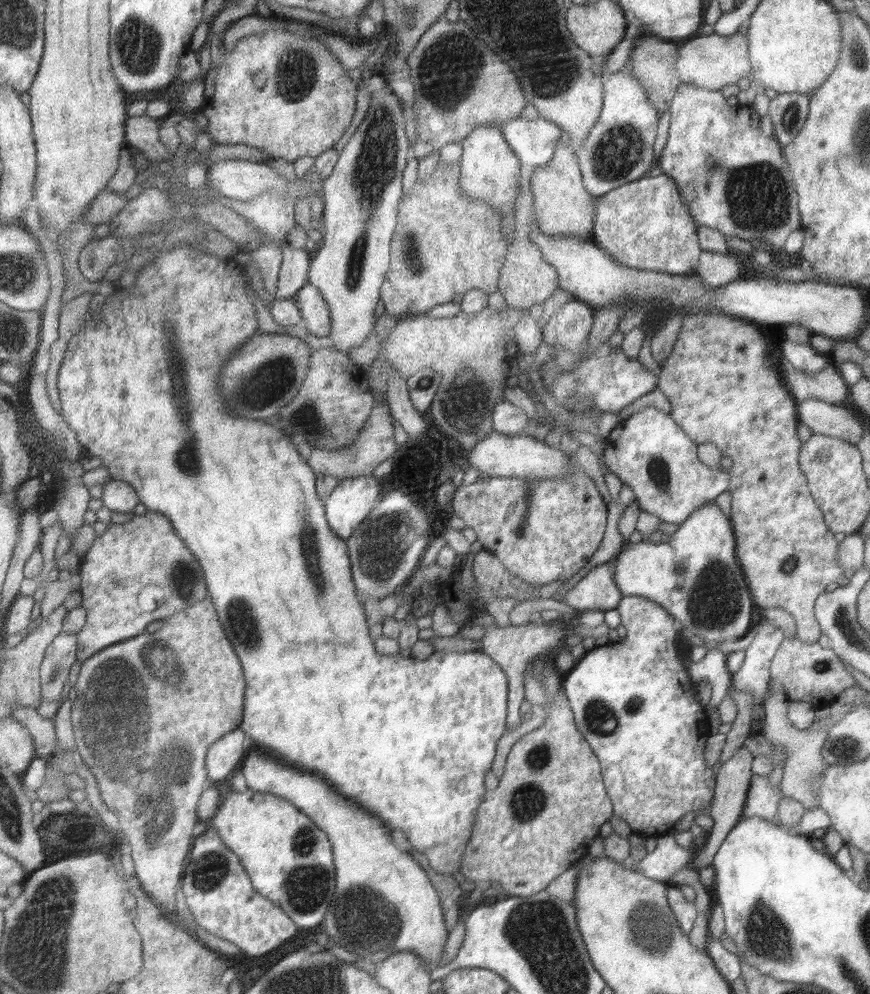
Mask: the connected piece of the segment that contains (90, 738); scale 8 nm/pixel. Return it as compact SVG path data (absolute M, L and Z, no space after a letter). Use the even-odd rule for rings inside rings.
M210 596L208 600L204 600L204 602L200 602L200 604L172 616L172 618L168 618L166 626L163 625L159 631L156 631L156 634L146 631L143 635L98 652L96 656L92 656L92 658L83 662L76 684L78 693L71 716L76 737L76 749L82 753L84 760L93 768L96 776L108 772L108 778L102 776L103 782L108 782L108 784L120 782L124 786L122 788L124 800L128 800L128 810L126 810L128 812L128 826L126 826L128 830L126 830L126 835L133 847L133 856L136 858L136 864L138 864L138 876L140 876L144 888L149 892L149 896L152 896L152 899L156 900L158 904L162 904L164 910L178 920L180 920L178 916L178 890L180 890L180 886L183 886L182 881L186 876L191 852L195 848L194 828L196 828L196 822L200 822L199 808L205 793L204 788L210 786L210 780L208 780L211 771L208 768L209 751L213 744L216 744L229 732L240 728L245 721L248 678L244 674L245 670L242 662L243 660L240 660L231 637L228 636L222 624L214 597Z

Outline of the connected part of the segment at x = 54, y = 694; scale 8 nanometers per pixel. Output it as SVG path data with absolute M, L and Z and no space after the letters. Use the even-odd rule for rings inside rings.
M62 632L48 649L42 669L43 702L63 702L62 694L79 660L80 633Z

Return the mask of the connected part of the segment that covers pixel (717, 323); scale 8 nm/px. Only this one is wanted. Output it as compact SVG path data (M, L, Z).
M696 311L696 313L688 313L683 315L683 323L678 333L678 337L672 353L661 364L661 373L659 374L658 389L660 389L671 402L672 412L670 417L677 422L682 428L682 431L693 440L697 445L711 443L718 448L718 451L734 461L732 469L729 471L731 478L729 481L728 491L731 495L731 512L730 518L735 532L736 555L745 574L746 582L749 586L749 591L753 596L753 600L761 608L782 608L789 612L797 624L797 636L808 644L819 642L822 636L821 628L815 617L814 606L816 598L826 590L826 586L831 582L845 582L843 567L838 561L838 546L840 543L836 541L836 536L826 525L824 521L824 513L816 504L811 496L808 480L804 471L799 464L800 450L803 443L798 437L799 415L796 411L797 400L792 396L792 393L786 389L786 381L782 377L782 369L780 363L774 362L772 356L768 353L770 350L770 342L766 340L766 336L758 329L759 324L752 321L746 321L738 317L724 315L724 313L708 313L708 311Z

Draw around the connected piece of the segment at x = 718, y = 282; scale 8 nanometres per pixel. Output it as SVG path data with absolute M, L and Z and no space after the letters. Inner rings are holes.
M704 250L700 255L696 271L700 280L712 289L720 288L740 278L741 269L743 266L737 261L733 252L720 254Z

